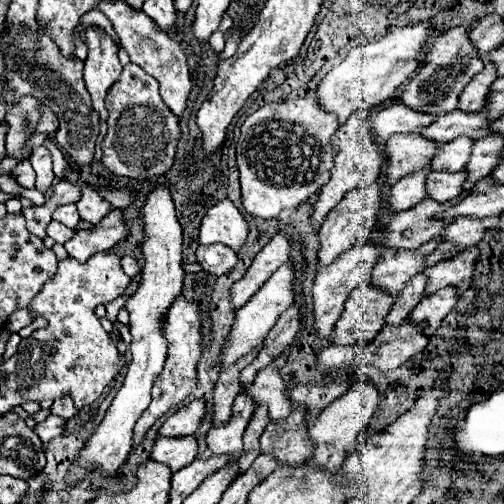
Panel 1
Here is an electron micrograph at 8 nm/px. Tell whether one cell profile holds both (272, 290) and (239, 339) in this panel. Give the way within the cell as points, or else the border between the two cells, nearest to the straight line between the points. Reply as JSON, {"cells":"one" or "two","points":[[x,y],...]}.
{"cells":"one","points":[[250,311]]}

